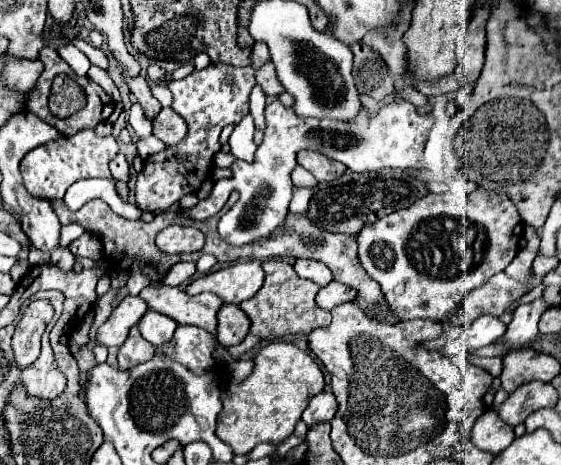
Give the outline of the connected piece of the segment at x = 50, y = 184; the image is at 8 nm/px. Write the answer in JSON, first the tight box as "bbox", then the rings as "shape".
{"bbox":[21,128,119,200],"shape":[[[91,128],[79,130],[73,136],[61,136],[59,140],[47,142],[45,146],[39,146],[31,150],[21,160],[21,176],[27,192],[35,198],[45,200],[61,200],[65,196],[65,190],[81,180],[81,178],[109,178],[109,162],[119,154],[119,142],[113,134],[109,136],[97,136]]]}

